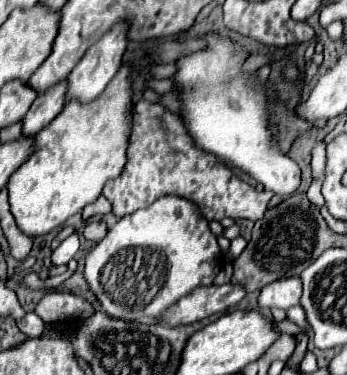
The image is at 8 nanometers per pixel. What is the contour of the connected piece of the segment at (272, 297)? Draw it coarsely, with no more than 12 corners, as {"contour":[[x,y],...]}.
{"contour":[[282,278],[262,288],[258,306],[288,310],[300,302],[302,280]]}

